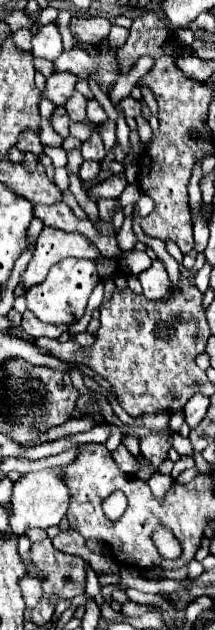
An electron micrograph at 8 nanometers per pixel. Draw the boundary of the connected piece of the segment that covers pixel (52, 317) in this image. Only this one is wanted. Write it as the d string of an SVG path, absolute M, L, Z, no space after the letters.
M74 257L62 259L60 263L56 263L50 269L50 273L48 273L48 277L46 277L44 283L32 287L26 293L28 309L32 313L36 313L38 319L44 321L44 323L72 325L78 319L82 319L84 309L86 309L86 303L88 303L88 297L92 295L92 291L94 291L94 287L98 283L100 283L100 275L98 275L98 269L96 269L96 263L94 261L74 259Z

